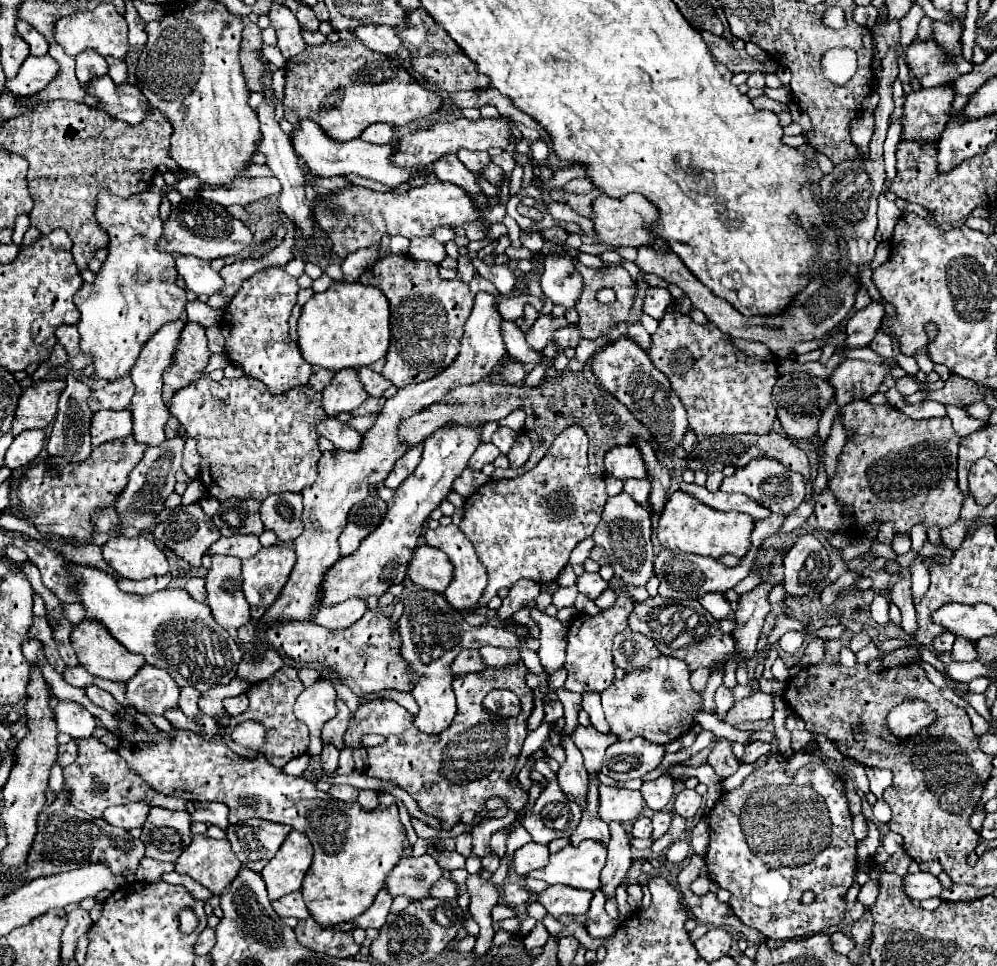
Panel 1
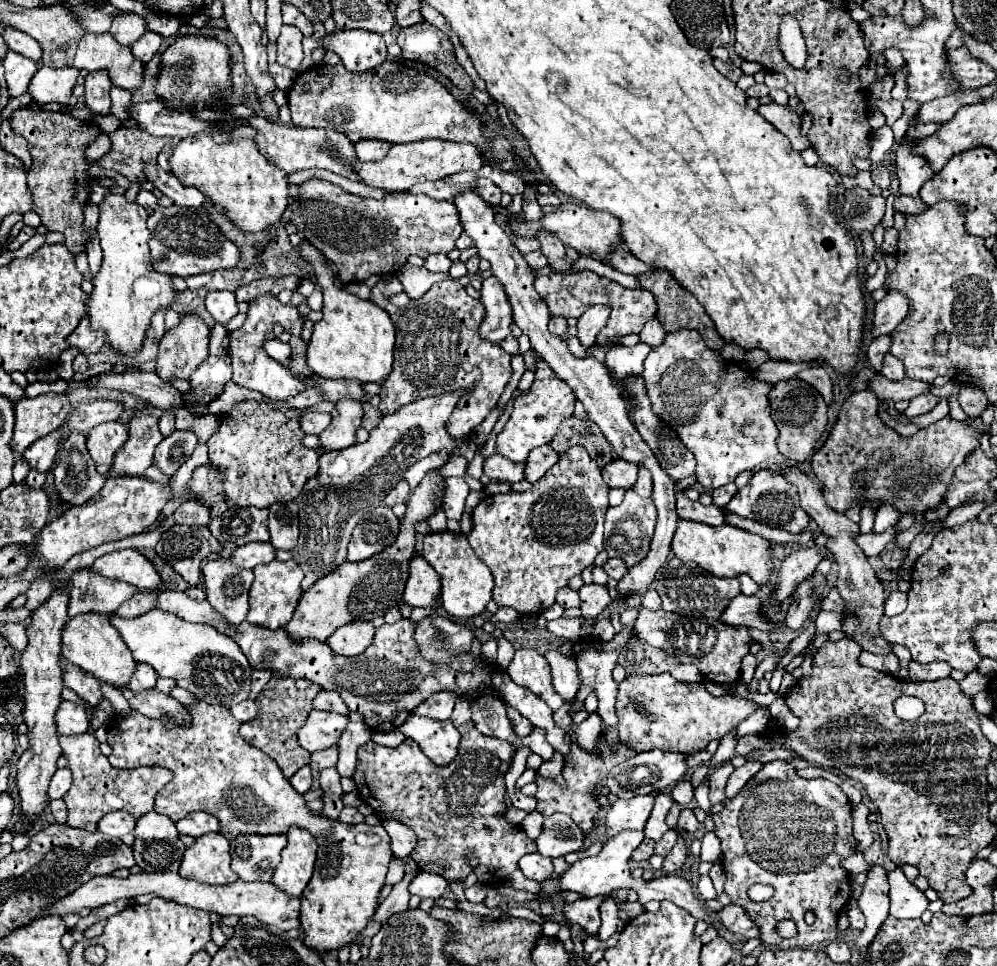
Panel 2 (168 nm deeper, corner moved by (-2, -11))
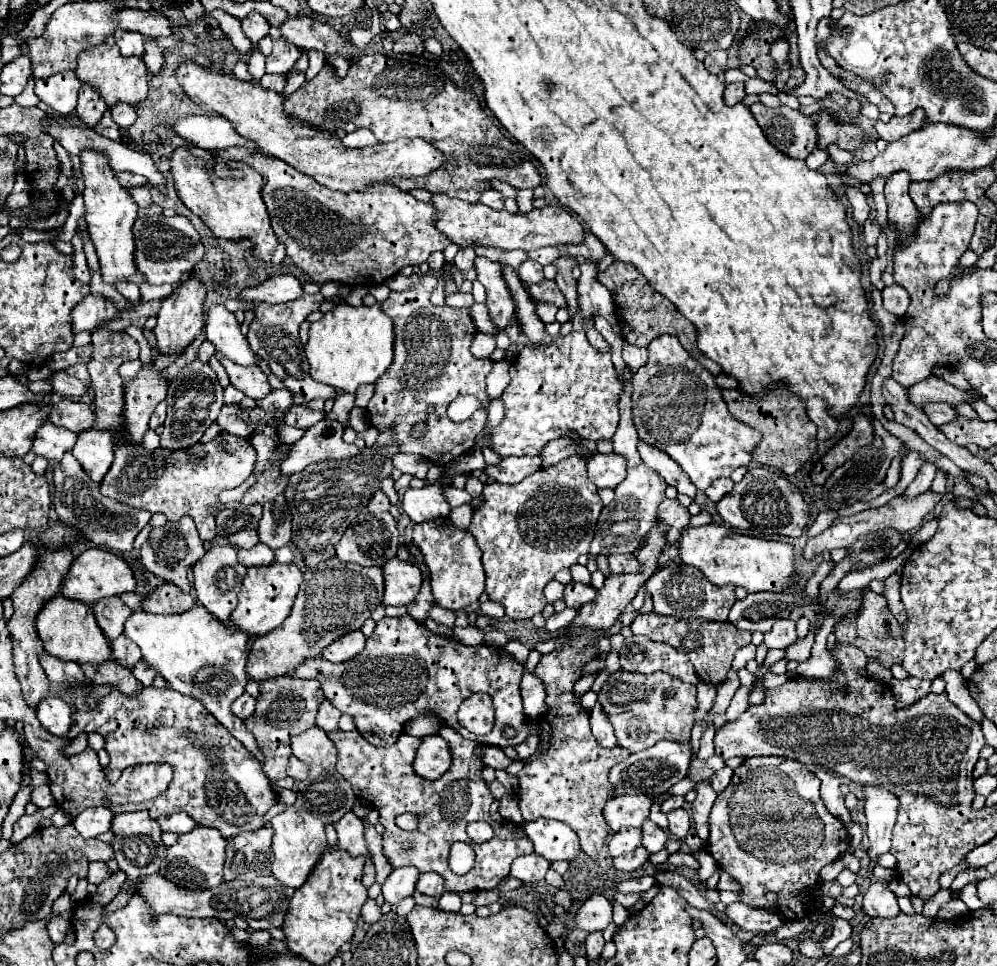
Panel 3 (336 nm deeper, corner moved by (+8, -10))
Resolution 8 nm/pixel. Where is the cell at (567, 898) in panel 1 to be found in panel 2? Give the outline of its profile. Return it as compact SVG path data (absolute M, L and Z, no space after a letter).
M603 896L597 898L579 898L571 904L565 904L563 908L563 924L557 932L557 940L567 940L571 938L571 926L577 924L585 928L589 934L595 934L599 930L599 904L603 902Z

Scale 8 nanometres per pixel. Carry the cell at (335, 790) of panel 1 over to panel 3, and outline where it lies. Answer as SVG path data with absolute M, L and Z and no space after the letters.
M345 813L335 825L335 831L337 831L337 837L339 837L339 849L347 851L351 857L371 857L369 849L367 849L367 843L365 843L365 837L363 837L363 821L353 813Z

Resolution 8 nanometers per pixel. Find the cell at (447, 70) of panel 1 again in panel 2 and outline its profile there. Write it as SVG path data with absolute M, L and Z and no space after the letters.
M419 22L411 28L401 28L397 42L407 60L423 62L429 68L439 68L439 72L447 76L461 92L473 94L473 80L457 62L455 48L445 32L429 22Z

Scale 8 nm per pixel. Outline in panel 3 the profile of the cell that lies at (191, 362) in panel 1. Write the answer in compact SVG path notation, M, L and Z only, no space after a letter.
M187 275L173 293L161 301L161 309L157 313L157 325L153 333L157 335L157 349L163 355L175 355L183 351L203 329L203 303L205 303L205 285L199 283L199 277Z

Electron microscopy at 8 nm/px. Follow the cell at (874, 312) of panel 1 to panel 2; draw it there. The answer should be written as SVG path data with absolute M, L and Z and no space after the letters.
M889 292L881 302L875 304L875 318L873 318L873 338L883 334L891 334L895 326L907 316L909 302L899 292Z

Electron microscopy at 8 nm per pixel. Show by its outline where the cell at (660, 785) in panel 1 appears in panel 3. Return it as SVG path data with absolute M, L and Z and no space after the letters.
M645 821L643 823L643 847L649 851L649 853L657 853L665 847L665 841L667 841L667 835L663 829L659 829L653 821Z

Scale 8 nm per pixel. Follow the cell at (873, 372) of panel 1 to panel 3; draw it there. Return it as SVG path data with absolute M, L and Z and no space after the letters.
M935 375L909 387L909 395L911 395L911 403L915 403L915 405L925 405L925 403L959 405L959 403L973 403L975 399L981 397L979 391L975 391L975 389L961 391Z

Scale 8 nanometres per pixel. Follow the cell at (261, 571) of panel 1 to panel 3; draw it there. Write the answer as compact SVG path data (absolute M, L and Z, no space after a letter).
M271 563L267 567L249 567L243 579L243 587L239 591L239 605L231 613L233 623L241 627L245 633L251 633L253 637L261 637L273 631L287 619L301 581L303 581L301 571L293 563L287 565Z

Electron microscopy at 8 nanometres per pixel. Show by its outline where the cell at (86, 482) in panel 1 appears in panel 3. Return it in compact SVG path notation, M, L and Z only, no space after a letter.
M149 361L125 387L125 437L133 445L141 445L143 435L149 429L149 417L157 403L167 397L169 383L171 381L163 375L163 371Z

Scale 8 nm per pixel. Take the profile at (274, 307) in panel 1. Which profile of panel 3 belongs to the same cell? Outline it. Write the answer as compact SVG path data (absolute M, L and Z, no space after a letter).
M217 351L215 357L225 367L227 375L231 379L231 385L237 387L239 391L243 391L247 397L263 399L271 391L269 379L267 379L267 375L259 367L241 367L241 365L229 361L227 357L223 357L219 351Z

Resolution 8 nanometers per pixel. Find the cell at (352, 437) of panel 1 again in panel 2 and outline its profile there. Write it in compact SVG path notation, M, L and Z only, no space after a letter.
M307 412L301 416L301 430L305 434L319 436L327 428L327 414L317 414L317 412Z

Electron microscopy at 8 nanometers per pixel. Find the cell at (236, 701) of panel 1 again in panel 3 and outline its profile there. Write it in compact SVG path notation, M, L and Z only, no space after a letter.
M243 693L233 705L231 705L231 711L239 717L239 719L249 719L249 715L253 715L255 711L255 699L247 693Z

